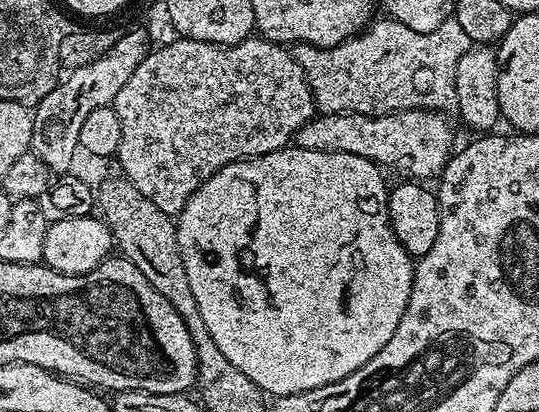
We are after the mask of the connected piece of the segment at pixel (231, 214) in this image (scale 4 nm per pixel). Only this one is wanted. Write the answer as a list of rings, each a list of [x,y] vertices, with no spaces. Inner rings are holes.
[[[291,144],[283,150],[268,152],[259,158],[241,158],[239,162],[220,168],[220,172],[204,180],[204,184],[192,192],[188,204],[184,204],[176,216],[184,272],[188,272],[188,285],[192,287],[192,296],[196,296],[196,308],[200,308],[204,328],[208,328],[212,340],[216,340],[216,348],[220,348],[220,352],[224,352],[224,356],[228,356],[248,380],[255,382],[263,394],[303,394],[312,388],[344,380],[344,376],[368,364],[368,360],[392,340],[408,308],[416,262],[399,244],[390,226],[390,190],[381,173],[378,163],[370,162],[364,156],[352,156],[348,152],[308,152]]]

